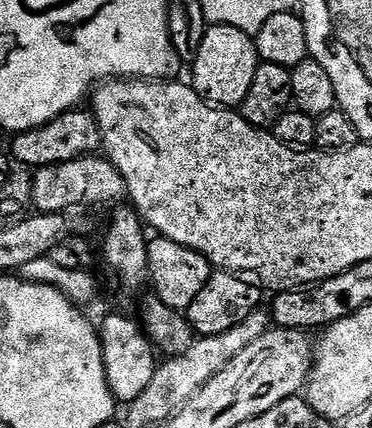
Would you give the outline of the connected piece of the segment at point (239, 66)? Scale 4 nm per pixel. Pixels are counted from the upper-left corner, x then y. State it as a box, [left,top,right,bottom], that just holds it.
[192,24,259,109]

